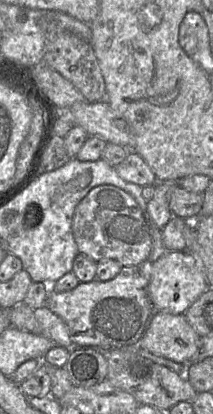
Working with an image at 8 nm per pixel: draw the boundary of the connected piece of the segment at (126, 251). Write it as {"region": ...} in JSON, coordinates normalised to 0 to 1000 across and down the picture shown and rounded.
{"region":[[[521,444],[441,452],[357,498],[338,560],[376,614],[451,635],[540,628],[577,645],[685,630],[714,601],[714,534],[629,476]]]}

